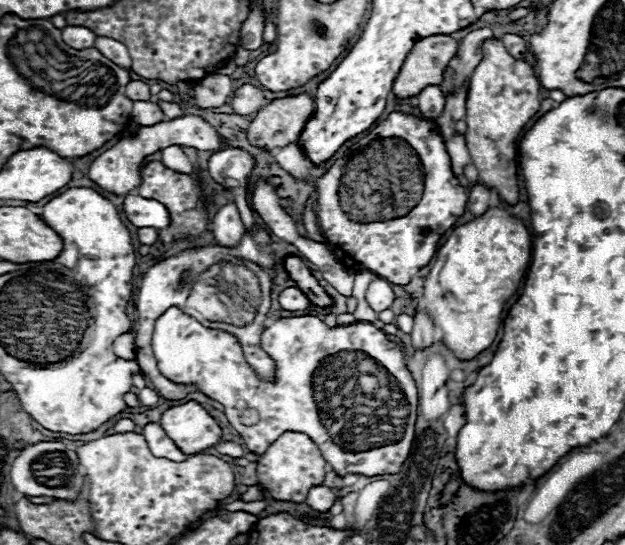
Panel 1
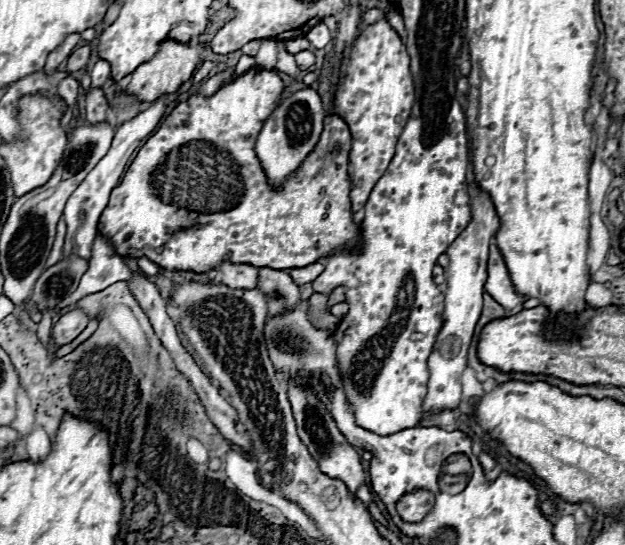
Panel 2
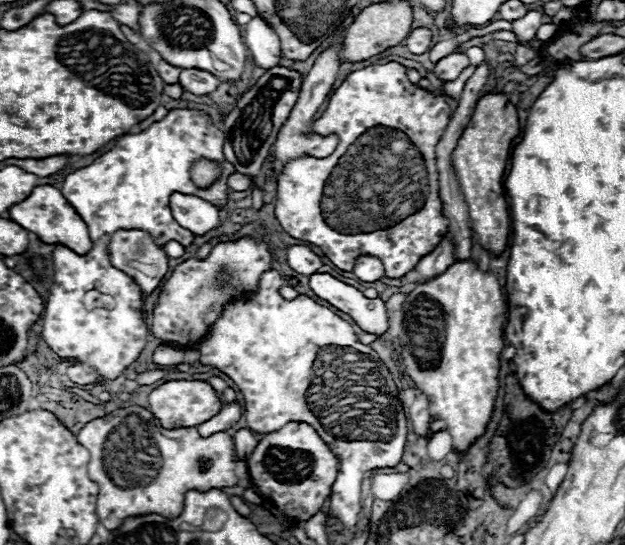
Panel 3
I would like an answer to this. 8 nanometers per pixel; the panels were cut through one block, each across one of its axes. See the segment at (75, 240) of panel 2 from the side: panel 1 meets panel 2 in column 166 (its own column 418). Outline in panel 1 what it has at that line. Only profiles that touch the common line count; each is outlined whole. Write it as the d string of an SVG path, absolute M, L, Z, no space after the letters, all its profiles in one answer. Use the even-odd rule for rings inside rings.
M428 86L418 94L418 108L424 118L438 118L446 106L446 96L440 86Z

